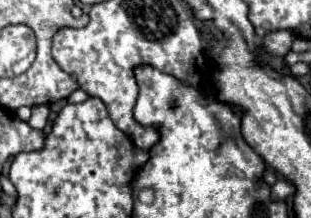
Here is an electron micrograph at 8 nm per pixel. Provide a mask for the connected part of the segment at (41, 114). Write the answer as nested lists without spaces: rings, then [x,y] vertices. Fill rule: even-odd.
[[[37,105],[31,109],[31,119],[27,121],[31,127],[35,129],[43,129],[49,117],[49,105]]]

